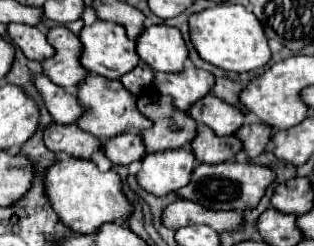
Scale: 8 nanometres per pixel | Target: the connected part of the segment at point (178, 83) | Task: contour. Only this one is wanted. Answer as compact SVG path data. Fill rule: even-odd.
M187 65L181 73L155 73L155 89L163 95L171 95L175 107L181 111L189 111L197 99L211 93L213 85L215 75L193 65Z

